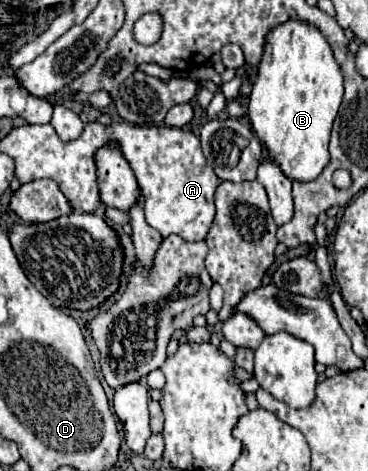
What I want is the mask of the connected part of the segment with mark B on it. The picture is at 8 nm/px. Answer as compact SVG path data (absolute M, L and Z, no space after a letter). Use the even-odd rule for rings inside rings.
M288 21L284 25L278 25L272 33L268 33L266 39L268 43L264 47L262 63L258 65L258 79L252 87L246 115L250 119L252 131L272 155L272 161L290 181L314 181L328 167L330 161L330 131L344 95L340 67L334 61L332 49L324 35L304 21Z

